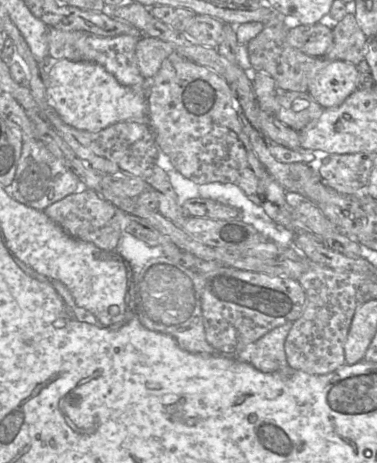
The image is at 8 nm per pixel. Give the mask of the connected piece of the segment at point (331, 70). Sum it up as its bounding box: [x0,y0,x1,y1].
[308,60,358,109]

